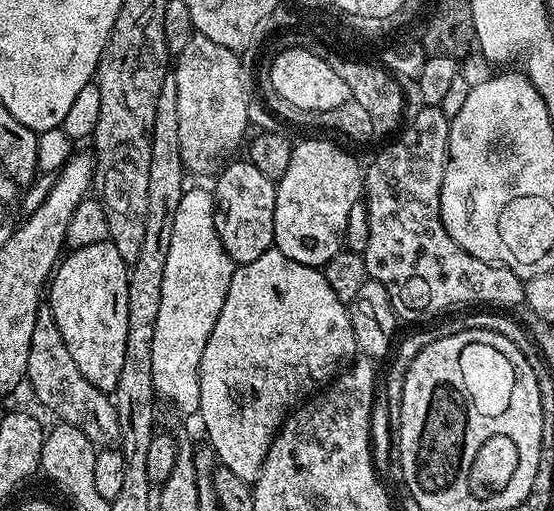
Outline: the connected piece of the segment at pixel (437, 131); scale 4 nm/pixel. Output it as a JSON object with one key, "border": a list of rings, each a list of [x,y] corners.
{"border":[[[423,106],[420,107],[420,112],[416,114],[415,117],[408,119],[406,121],[405,127],[392,139],[390,142],[392,144],[387,144],[383,149],[380,150],[379,153],[375,156],[375,161],[372,162],[371,165],[366,165],[364,174],[363,174],[363,196],[365,197],[365,203],[367,206],[367,217],[369,218],[369,246],[365,246],[365,250],[363,253],[363,261],[365,262],[365,266],[367,267],[367,274],[370,279],[376,280],[377,282],[381,282],[381,286],[385,286],[385,290],[389,294],[389,302],[393,306],[393,310],[395,311],[396,317],[400,321],[403,320],[423,320],[426,316],[435,316],[438,317],[440,313],[439,311],[442,308],[447,308],[450,304],[467,304],[463,306],[494,306],[499,310],[511,310],[507,308],[512,308],[512,310],[518,309],[520,305],[522,305],[525,301],[525,290],[523,289],[524,281],[517,274],[513,274],[513,270],[509,270],[504,264],[490,264],[489,262],[485,262],[481,258],[473,258],[473,254],[469,254],[465,250],[461,250],[461,246],[457,246],[457,242],[453,242],[453,238],[449,234],[449,230],[445,230],[445,226],[443,225],[443,219],[441,218],[441,182],[443,181],[443,175],[445,174],[445,166],[447,165],[447,143],[449,142],[449,130],[451,129],[450,119],[443,113],[442,107],[439,106]]]}

